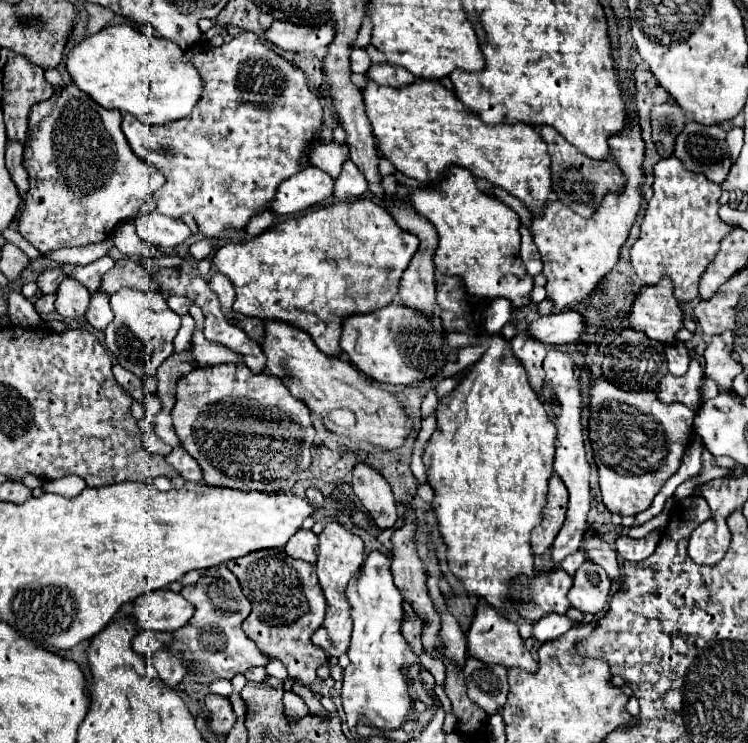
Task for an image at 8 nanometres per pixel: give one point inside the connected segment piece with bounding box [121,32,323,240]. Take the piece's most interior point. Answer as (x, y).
(222, 165)

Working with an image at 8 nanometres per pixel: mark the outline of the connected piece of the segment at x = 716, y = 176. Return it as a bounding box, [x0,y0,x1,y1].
[673,122,731,184]

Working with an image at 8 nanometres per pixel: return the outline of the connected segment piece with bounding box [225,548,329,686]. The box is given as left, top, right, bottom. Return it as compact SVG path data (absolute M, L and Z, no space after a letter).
M271 548L229 560L225 566L239 578L241 590L253 606L243 622L243 632L265 656L281 660L293 680L299 680L305 686L313 684L317 680L317 668L329 664L327 652L311 642L313 632L323 624L327 608L313 564Z

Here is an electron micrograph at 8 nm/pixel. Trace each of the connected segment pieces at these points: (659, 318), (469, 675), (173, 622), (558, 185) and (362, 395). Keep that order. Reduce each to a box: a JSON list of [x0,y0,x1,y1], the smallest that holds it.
[[627,276,683,342],[463,658,507,714],[133,590,195,632],[537,126,625,216],[259,320,413,448]]

